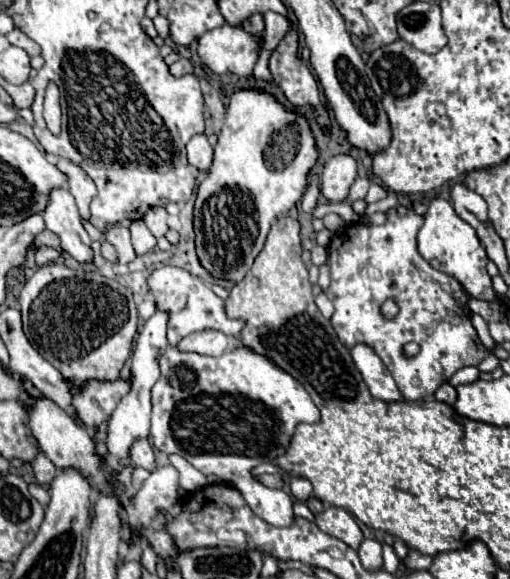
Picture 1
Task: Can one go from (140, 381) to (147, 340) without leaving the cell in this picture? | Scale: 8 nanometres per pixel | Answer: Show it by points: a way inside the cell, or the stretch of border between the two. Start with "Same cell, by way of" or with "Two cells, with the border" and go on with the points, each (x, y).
Same cell, by way of (145, 361)

